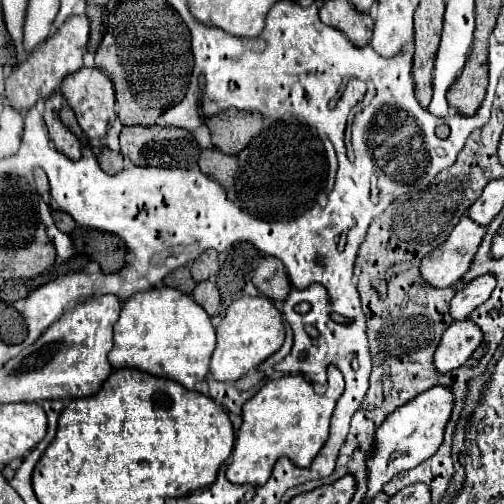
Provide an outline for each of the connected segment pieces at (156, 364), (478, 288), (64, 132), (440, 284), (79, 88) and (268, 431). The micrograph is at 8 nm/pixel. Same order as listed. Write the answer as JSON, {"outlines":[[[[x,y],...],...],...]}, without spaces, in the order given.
{"outlines":[[[[155,287],[137,293],[123,303],[113,331],[115,345],[109,351],[109,361],[117,369],[139,369],[157,377],[175,379],[189,389],[209,375],[209,361],[215,351],[215,327],[207,311],[191,295],[173,287]]],[[[483,275],[483,277],[473,279],[471,283],[467,283],[451,299],[451,303],[449,303],[449,315],[455,321],[467,319],[475,307],[479,307],[485,299],[489,299],[489,295],[493,291],[493,285],[495,285],[495,279],[491,275]]],[[[47,111],[45,113],[45,125],[47,125],[47,131],[49,131],[49,139],[53,141],[57,151],[61,151],[69,159],[79,159],[81,157],[79,139],[61,123],[57,111]]],[[[463,217],[445,243],[421,259],[421,279],[435,289],[445,289],[457,283],[469,269],[485,229],[487,227],[473,223],[469,217]]],[[[81,67],[75,73],[69,73],[61,83],[61,93],[77,115],[77,121],[89,139],[103,137],[111,123],[115,121],[115,91],[111,79],[97,67]]],[[[329,365],[329,381],[325,393],[317,393],[301,375],[283,375],[263,385],[245,405],[243,423],[237,433],[235,449],[227,465],[227,479],[231,483],[263,485],[271,477],[273,463],[279,457],[289,457],[293,465],[307,467],[329,437],[329,421],[337,399],[343,391],[343,373]]]]}

